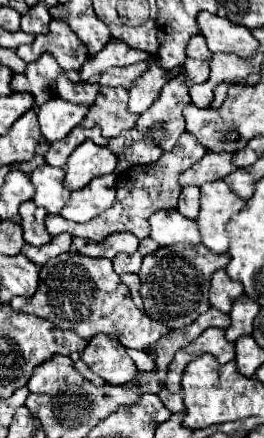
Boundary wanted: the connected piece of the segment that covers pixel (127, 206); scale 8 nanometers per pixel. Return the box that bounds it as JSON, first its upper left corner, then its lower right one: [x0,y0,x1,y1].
[45,133,207,241]

